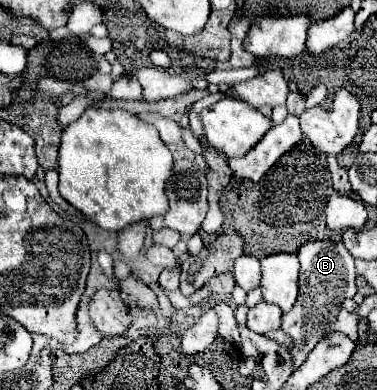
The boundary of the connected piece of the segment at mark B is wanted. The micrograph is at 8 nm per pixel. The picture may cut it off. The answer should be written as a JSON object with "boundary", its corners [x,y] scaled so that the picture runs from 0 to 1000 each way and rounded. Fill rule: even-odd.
{"boundary":[[[820,618],[793,649],[798,700],[793,700],[793,762],[767,803],[751,808],[745,844],[777,869],[767,905],[777,905],[777,946],[809,926],[841,874],[862,859],[862,849],[894,823],[894,808],[910,787],[915,767],[936,767],[942,741],[942,674],[910,623],[883,618]]]}

